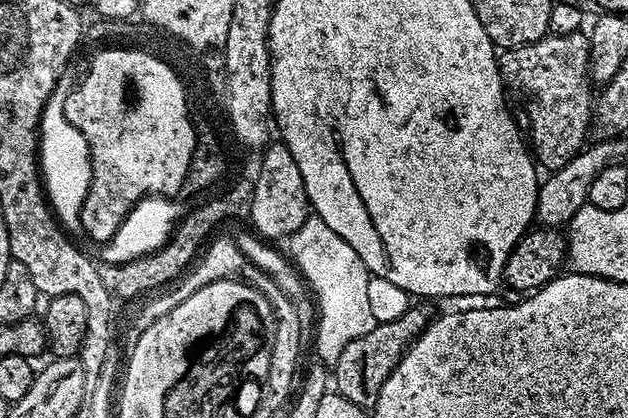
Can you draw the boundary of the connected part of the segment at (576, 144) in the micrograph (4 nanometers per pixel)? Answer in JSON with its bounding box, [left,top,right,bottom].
[498,31,595,169]

